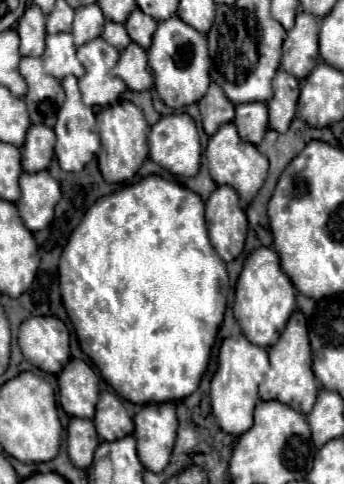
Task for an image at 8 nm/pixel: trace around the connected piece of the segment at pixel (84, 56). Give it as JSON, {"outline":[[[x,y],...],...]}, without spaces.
{"outline":[[[102,38],[90,40],[78,48],[78,60],[86,68],[86,74],[78,80],[78,86],[86,106],[114,104],[126,90],[126,84],[112,76],[118,56],[116,48],[106,44]]]}

